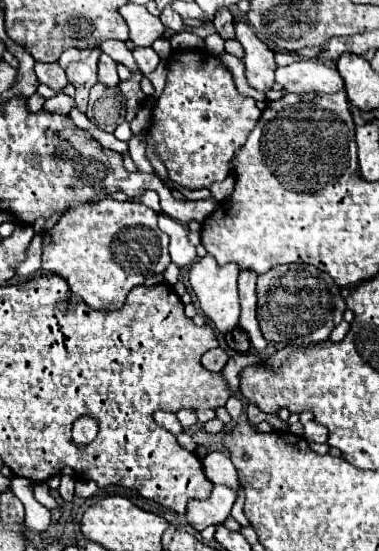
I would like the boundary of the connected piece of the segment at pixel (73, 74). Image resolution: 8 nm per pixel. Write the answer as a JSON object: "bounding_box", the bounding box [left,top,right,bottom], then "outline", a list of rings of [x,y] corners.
{"bounding_box":[66,47,102,111],"outline":[[[98,47],[92,49],[92,53],[82,59],[82,61],[76,61],[76,63],[70,63],[66,67],[66,75],[68,75],[68,81],[76,87],[76,105],[80,111],[86,111],[86,105],[88,105],[88,91],[92,89],[92,85],[98,81],[96,77],[96,65],[98,65],[98,59],[100,59],[102,51]]]}

